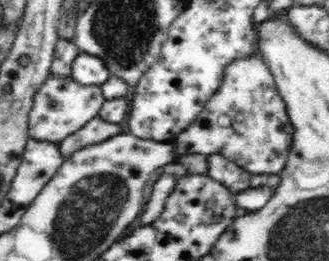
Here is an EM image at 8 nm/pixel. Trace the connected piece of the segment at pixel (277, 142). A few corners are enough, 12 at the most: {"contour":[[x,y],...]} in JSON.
{"contour":[[258,51],[225,68],[170,140],[251,175],[279,174],[293,138]]}

